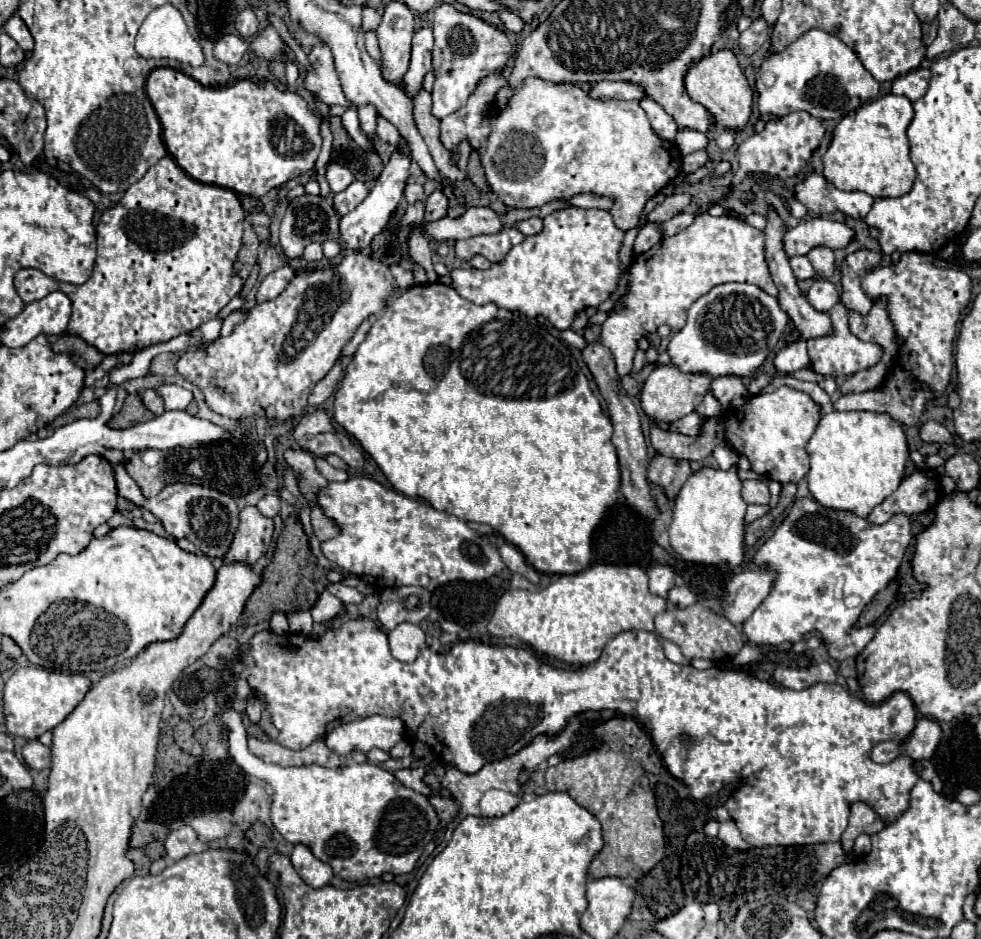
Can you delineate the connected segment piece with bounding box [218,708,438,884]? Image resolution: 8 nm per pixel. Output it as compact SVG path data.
M228 708L218 714L224 730L228 730L230 756L234 762L254 778L268 782L274 790L270 820L282 838L290 844L304 844L312 850L318 860L324 860L332 866L334 874L342 880L362 884L368 878L378 878L382 874L408 874L422 856L426 844L434 838L438 826L438 816L428 804L426 796L420 796L416 790L400 784L390 772L382 770L376 764L348 764L336 770L322 766L300 766L300 768L282 768L276 764L266 764L260 758L252 756L246 748L246 728L242 724L240 712Z

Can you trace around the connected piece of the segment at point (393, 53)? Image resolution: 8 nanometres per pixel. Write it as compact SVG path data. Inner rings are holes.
M390 2L384 8L382 24L376 30L376 36L384 60L382 76L392 84L398 84L408 70L414 32L414 12L404 2Z

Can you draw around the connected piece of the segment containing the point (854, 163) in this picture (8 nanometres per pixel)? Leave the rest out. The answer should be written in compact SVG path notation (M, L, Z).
M886 94L862 104L844 116L834 128L828 152L824 154L824 178L844 192L866 192L872 198L900 198L912 190L916 168L910 160L906 128L914 118L912 102L906 96Z

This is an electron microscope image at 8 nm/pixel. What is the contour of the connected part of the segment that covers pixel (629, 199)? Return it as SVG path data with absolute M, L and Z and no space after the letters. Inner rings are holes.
M492 72L488 76L484 76L484 80L480 80L480 84L476 84L476 90L472 92L472 96L468 98L468 104L462 106L460 110L456 110L454 114L442 118L442 124L440 124L440 140L444 144L446 150L450 150L452 154L452 160L458 162L460 158L460 150L458 150L458 144L462 140L470 142L472 150L476 150L480 154L480 162L482 162L482 168L484 168L484 174L486 174L486 182L490 186L490 190L504 202L504 206L508 208L522 208L522 210L528 210L528 208L542 208L544 204L552 202L552 200L570 200L572 196L578 196L578 194L586 194L586 192L592 192L592 194L600 194L600 196L610 196L618 202L618 228L620 230L630 230L634 226L638 226L638 220L640 220L640 214L644 210L644 204L656 196L668 182L672 182L680 168L682 168L682 154L678 150L678 146L674 142L664 142L664 140L658 140L656 132L652 130L650 122L648 122L648 116L646 112L640 108L640 102L624 102L624 100L596 100L592 96L588 96L588 90L582 88L582 86L576 86L576 84L552 84L552 82L546 82L546 80L540 80L540 78L528 78L524 80L524 84L520 88L514 90L512 98L508 100L508 104L504 108L496 106L494 104L494 98L498 94L500 88L508 86L508 78L502 74L502 72ZM490 108L494 108L494 114L486 114L490 112Z

